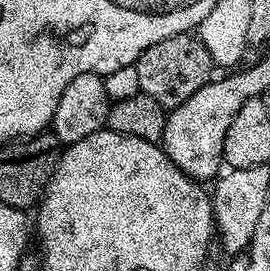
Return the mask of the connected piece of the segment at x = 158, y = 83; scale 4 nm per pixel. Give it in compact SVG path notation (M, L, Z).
M193 33L167 37L151 45L137 58L136 67L140 94L155 97L155 101L159 101L159 105L166 109L183 105L183 101L187 101L187 97L195 93L195 89L203 89L203 85L209 82L215 71L211 53L207 53L207 49Z

